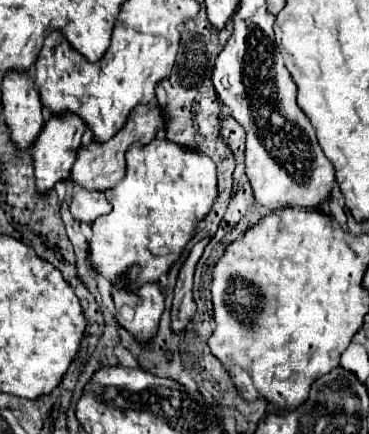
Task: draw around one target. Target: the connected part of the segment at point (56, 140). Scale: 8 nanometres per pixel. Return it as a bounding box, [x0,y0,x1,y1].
[33,115,85,193]

